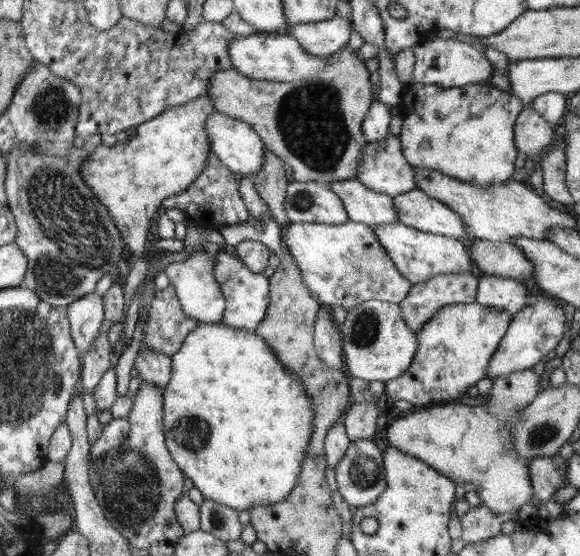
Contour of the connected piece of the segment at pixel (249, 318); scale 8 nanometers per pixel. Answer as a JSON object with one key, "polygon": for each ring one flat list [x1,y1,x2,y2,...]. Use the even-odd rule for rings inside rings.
{"polygon":[[215,253,217,263,215,263,215,278,221,286,221,292,225,296,225,311,220,323,231,327,252,330,257,329,257,325,265,319,265,313,269,307,269,278,264,277,263,273,253,273,245,264,235,257,228,254]]}

